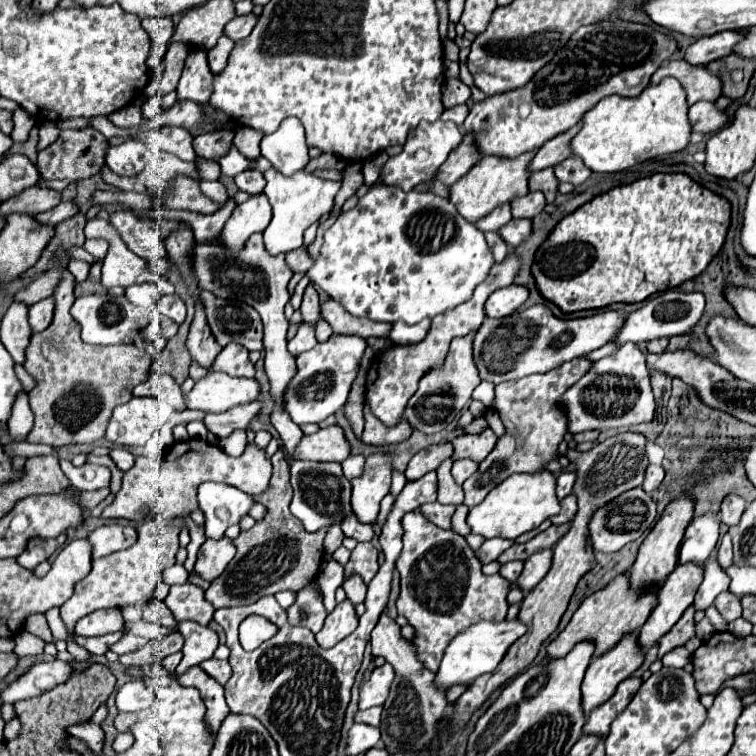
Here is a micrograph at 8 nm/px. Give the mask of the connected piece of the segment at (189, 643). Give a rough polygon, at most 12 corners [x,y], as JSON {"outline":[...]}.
{"outline":[[196,622],[178,624],[184,636],[176,676],[212,658],[218,634]]}

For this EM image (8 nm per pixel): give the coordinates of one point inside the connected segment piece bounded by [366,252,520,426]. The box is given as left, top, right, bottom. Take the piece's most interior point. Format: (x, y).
(393, 378)

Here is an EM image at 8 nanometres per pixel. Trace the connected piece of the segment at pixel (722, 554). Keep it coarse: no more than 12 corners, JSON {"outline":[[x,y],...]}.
{"outline":[[727,532],[717,551],[718,563],[727,569],[733,564],[732,537]]}

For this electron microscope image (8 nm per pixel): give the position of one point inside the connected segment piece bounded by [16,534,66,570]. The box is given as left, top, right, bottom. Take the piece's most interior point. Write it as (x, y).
(38, 550)

